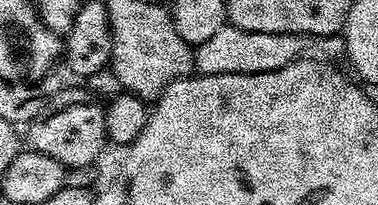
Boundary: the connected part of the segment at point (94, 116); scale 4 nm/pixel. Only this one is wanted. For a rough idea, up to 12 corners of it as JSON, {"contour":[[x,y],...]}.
{"contour":[[61,87],[27,125],[31,151],[68,170],[106,145],[105,105]]}

